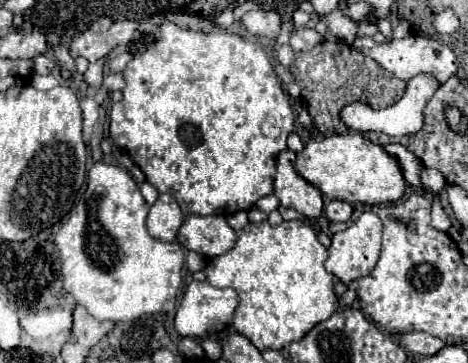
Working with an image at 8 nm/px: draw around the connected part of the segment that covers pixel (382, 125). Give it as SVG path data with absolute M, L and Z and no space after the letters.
M427 73L415 75L407 81L405 95L395 105L391 105L387 109L381 109L381 111L375 111L369 105L361 105L359 101L353 101L353 103L349 103L341 109L341 121L349 129L355 129L355 131L361 131L361 133L365 133L365 131L383 131L387 135L401 135L401 137L403 135L413 135L423 127L423 109L425 109L427 101L433 97L435 89L439 89L439 83L435 81L435 77L431 77Z

